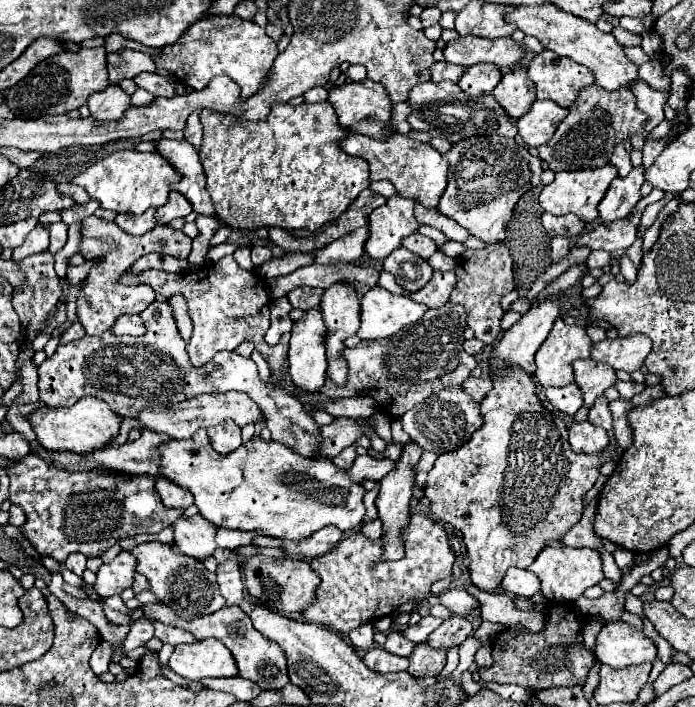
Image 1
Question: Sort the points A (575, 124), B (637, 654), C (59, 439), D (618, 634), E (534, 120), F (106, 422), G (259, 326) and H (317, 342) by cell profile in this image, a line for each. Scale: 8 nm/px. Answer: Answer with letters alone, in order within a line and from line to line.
A
B D
C F
E
G
H

